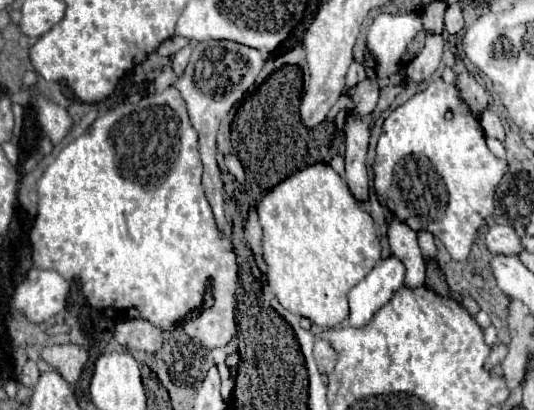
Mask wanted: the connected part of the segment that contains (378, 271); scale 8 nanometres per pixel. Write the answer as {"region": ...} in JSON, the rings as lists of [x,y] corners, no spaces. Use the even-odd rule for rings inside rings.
{"region":[[[394,255],[378,261],[376,267],[350,291],[348,303],[350,303],[350,315],[348,323],[352,327],[364,327],[378,309],[382,309],[394,293],[404,283],[404,265]]]}

